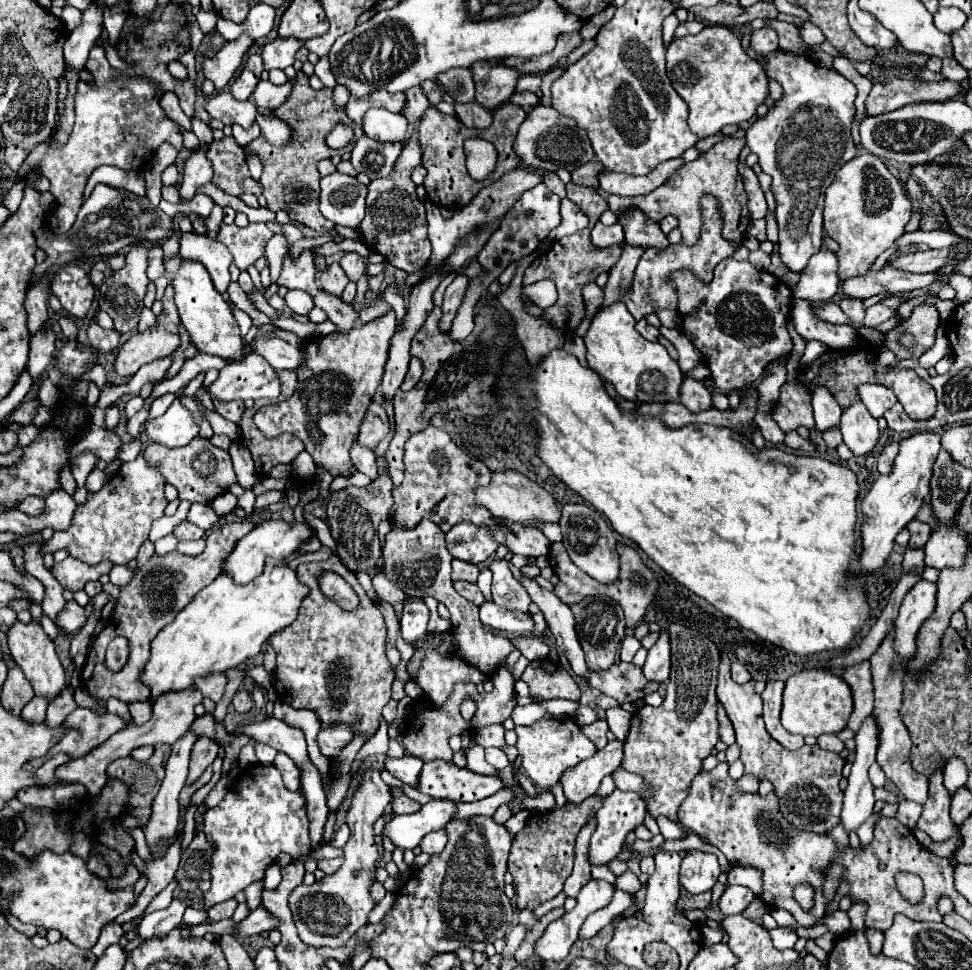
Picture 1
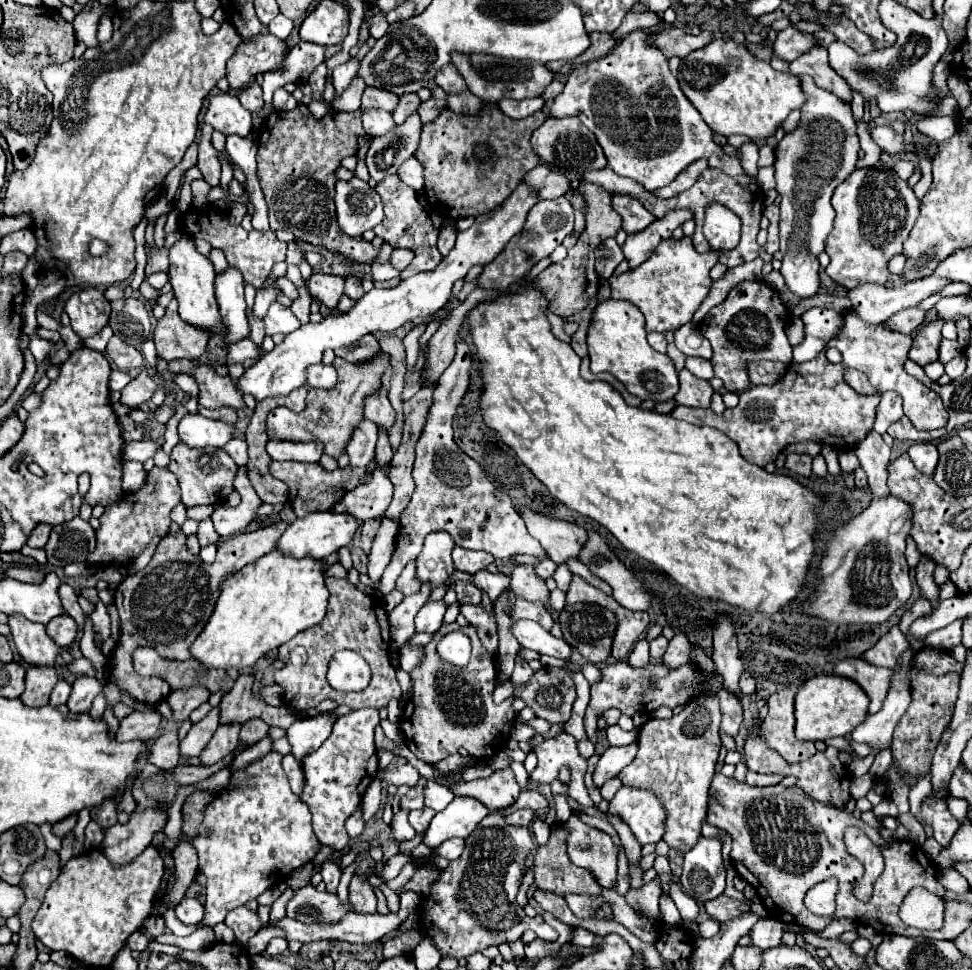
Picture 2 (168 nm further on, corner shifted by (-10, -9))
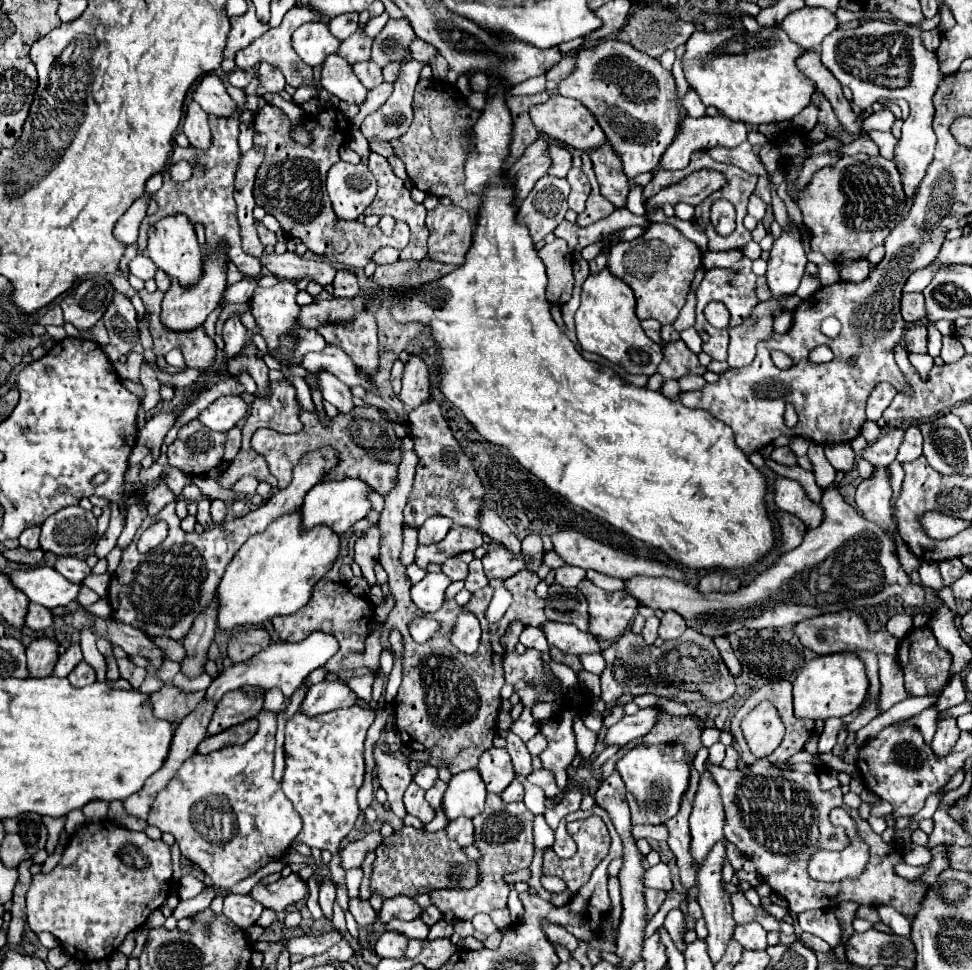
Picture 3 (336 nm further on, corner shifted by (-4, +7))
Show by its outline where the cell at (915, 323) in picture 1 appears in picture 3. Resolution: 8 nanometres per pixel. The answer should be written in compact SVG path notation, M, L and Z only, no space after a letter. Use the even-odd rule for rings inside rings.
M916 322L906 330L904 344L906 344L908 352L926 352L926 342L928 342L928 332L926 332L924 324Z

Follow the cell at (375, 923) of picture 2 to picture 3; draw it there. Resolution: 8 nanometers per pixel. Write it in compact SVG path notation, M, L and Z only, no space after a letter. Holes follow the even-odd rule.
M394 896L394 898L386 898L382 902L382 908L378 912L378 920L380 922L390 922L392 918L400 918L400 920L412 920L416 916L420 916L424 910L408 896Z

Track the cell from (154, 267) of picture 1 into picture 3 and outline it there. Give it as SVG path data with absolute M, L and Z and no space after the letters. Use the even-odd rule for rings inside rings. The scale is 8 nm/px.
M140 254L130 262L130 272L142 280L150 280L156 274L156 264L148 256Z

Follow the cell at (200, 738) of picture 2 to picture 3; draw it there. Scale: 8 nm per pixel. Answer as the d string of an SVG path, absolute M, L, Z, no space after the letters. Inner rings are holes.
M312 632L312 636L304 638L300 644L270 644L264 652L260 652L260 656L254 656L252 660L244 662L244 664L232 664L230 668L224 668L222 674L212 680L212 684L206 690L206 700L218 702L228 690L236 690L244 684L252 684L252 686L260 686L264 690L270 688L280 688L284 696L292 696L296 692L296 688L304 682L304 678L326 664L326 660L330 660L338 650L338 644L332 636L324 634L324 632Z

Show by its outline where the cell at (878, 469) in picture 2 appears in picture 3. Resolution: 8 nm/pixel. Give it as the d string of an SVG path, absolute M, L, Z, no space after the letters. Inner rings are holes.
M876 466L874 474L866 480L862 480L856 490L858 510L864 516L868 516L868 520L884 522L884 526L890 528L888 534L892 534L892 530L894 530L890 496L892 496L892 486L890 486L888 470L884 466Z

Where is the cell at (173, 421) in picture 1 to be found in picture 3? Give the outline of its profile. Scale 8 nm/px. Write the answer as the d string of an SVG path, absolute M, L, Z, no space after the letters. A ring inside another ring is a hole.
M224 396L198 414L200 424L216 432L228 432L246 414L246 402L240 396Z

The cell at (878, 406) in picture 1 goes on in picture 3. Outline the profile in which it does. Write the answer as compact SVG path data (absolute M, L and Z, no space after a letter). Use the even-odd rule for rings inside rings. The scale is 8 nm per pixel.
M880 382L872 390L872 394L868 398L868 406L866 406L868 420L874 420L874 422L880 420L882 412L890 406L890 402L894 400L894 396L896 396L896 388L892 384L888 384L888 382Z

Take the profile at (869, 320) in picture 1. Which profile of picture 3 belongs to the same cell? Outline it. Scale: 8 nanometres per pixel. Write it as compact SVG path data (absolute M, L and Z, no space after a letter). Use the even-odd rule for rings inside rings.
M920 292L912 294L902 294L900 302L900 312L906 322L916 322L924 316L924 296Z

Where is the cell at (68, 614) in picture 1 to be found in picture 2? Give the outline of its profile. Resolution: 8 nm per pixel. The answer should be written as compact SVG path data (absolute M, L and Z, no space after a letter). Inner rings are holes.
M58 616L46 624L46 634L60 646L66 648L76 638L76 622L70 616Z

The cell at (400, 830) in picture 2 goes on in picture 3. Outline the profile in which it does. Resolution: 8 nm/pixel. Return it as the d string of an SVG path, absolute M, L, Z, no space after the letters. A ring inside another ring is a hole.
M378 744L374 746L374 760L376 760L376 772L378 772L380 786L388 794L388 804L390 804L392 812L398 818L404 818L406 808L402 804L402 796L404 796L404 790L408 788L408 784L412 782L412 772L410 772L408 760L382 750Z

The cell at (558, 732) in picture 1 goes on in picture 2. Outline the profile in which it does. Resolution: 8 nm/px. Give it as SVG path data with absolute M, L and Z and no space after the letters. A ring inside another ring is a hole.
M566 732L558 734L552 740L546 740L536 750L538 764L534 772L530 774L530 780L536 784L550 784L556 776L560 766L568 766L572 770L572 782L570 782L570 796L578 800L580 806L594 806L594 802L588 796L588 790L584 786L584 774L586 774L586 760L578 754L576 738L568 736Z

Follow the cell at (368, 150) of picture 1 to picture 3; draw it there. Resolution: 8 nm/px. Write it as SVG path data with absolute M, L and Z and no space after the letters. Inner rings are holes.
M408 60L402 64L402 72L394 82L394 92L388 102L380 110L370 114L360 126L360 132L366 136L366 140L392 142L408 132L414 114L412 96L422 66L424 64L420 64L418 60Z

